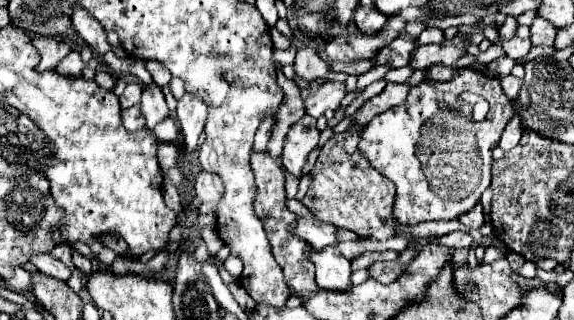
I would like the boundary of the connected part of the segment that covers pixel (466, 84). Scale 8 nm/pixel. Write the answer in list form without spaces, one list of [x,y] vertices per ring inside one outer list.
[[[461,68],[457,74],[447,82],[421,82],[419,86],[411,88],[407,94],[407,100],[401,106],[389,108],[381,114],[377,114],[363,130],[361,142],[357,150],[367,156],[367,162],[379,170],[387,180],[395,184],[395,206],[393,214],[401,224],[415,226],[429,220],[447,220],[447,214],[443,214],[443,202],[439,202],[439,194],[431,190],[431,182],[427,182],[427,174],[423,174],[423,160],[419,162],[419,138],[423,138],[423,122],[443,106],[449,98],[459,98],[461,92],[475,92],[483,96],[489,102],[489,114],[483,122],[479,122],[479,138],[483,138],[483,154],[491,154],[491,150],[499,144],[499,138],[509,124],[509,120],[515,116],[513,102],[503,94],[499,80],[489,80],[481,72],[473,68]]]

